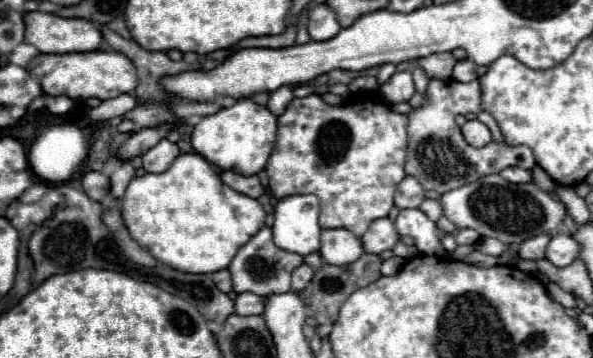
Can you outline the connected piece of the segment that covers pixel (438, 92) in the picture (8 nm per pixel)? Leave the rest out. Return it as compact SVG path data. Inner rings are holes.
M436 80L428 82L428 104L416 108L408 114L408 152L406 152L406 174L416 176L424 190L436 190L440 194L458 188L460 184L468 184L478 180L480 176L502 172L508 166L522 164L524 170L532 170L536 166L534 154L528 146L508 146L506 142L491 141L483 148L470 146L460 126L456 124L458 114L480 112L480 84L478 80L472 82L458 82L458 80Z

